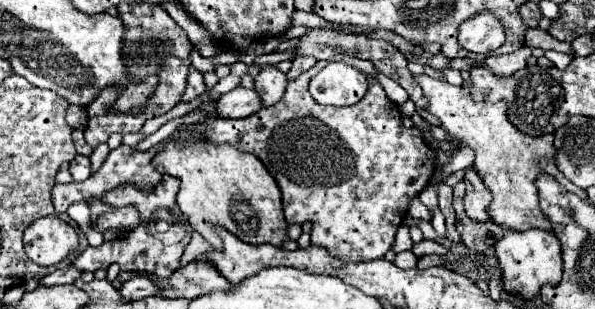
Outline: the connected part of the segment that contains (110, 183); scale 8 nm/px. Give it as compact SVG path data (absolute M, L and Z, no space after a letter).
M119 146L119 148L111 150L109 156L107 156L107 160L103 162L103 166L97 172L93 172L87 180L83 180L83 182L71 182L71 184L57 184L53 188L51 194L53 194L55 212L57 214L67 212L67 208L71 204L75 204L75 202L87 202L87 204L91 200L103 202L103 194L107 194L107 192L111 192L111 190L115 190L119 186L127 186L127 184L131 184L135 188L141 188L141 190L153 190L161 182L161 172L157 172L151 166L151 158L157 152L157 148L159 146L155 146L155 148L147 150L147 152L137 152L137 150L129 148L129 146Z

